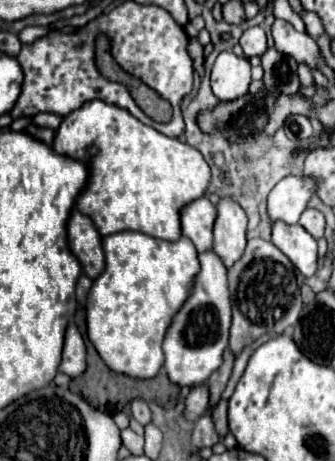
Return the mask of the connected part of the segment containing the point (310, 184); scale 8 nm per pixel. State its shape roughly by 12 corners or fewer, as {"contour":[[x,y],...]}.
{"contour":[[282,178],[268,196],[268,216],[296,224],[318,180]]}

